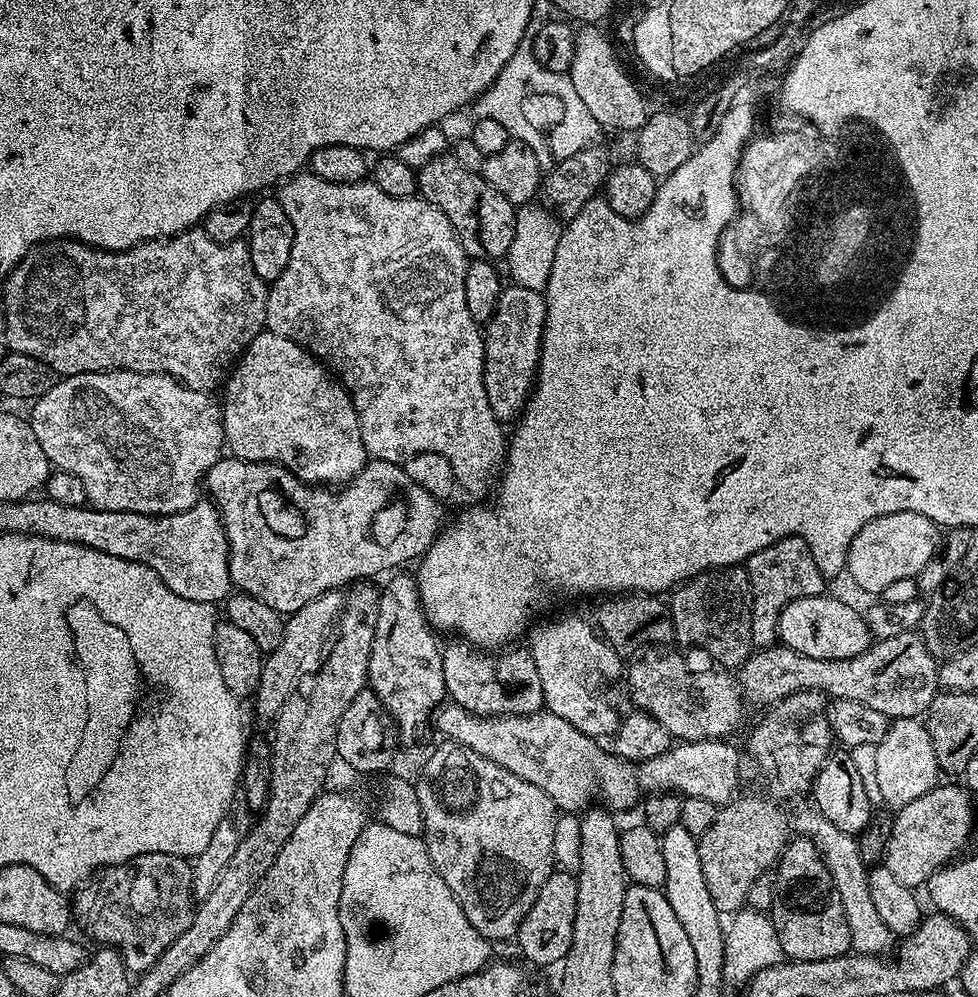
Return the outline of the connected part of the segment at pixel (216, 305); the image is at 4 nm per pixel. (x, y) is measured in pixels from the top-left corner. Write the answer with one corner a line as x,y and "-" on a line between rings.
197,226
180,232
176,236
165,236
162,240
146,240
128,248
125,252
105,252
103,248
91,248
75,238
49,240
36,245
12,268
10,275
2,281
4,288
4,340
7,347
18,354
30,354
46,362
61,377
83,372
161,372
182,381
199,392
211,393
225,383
234,365
248,349
248,343
265,331
266,302
269,285
258,274
254,274
254,262
250,262
250,250
243,239
220,244
207,236
203,227

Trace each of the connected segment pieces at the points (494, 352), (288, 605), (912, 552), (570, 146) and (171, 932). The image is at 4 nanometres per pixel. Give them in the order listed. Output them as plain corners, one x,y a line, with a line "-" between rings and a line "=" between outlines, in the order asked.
509,283
498,298
498,306
487,324
483,325
484,385
490,410
501,422
515,421
528,403
536,382
536,367
544,341
546,306
541,293
=
228,454
218,462
214,462
214,466
210,466
206,477
206,492
216,509
220,511
220,517
224,523
224,533
228,539
228,565
233,589
245,592
247,596
258,598
258,602
266,602
266,606
270,606
275,612
281,614
291,614
301,610
302,606
313,602
314,598
326,594
327,591
343,589
345,586
363,581
365,578
376,578
372,576
378,575
379,572
391,573
393,570
399,569
396,568
399,564
408,564
411,560
412,563
419,561
427,548
435,542
436,536
446,523
445,505
441,501
435,500
430,494
426,494
426,490
422,490
422,486
418,486
418,482
413,482
403,466
385,460
369,459
364,469
353,480
333,490
328,486
305,484
303,480
298,479
293,472
288,471
281,464
274,464
266,460
239,460
236,456
=
899,512
898,514
886,514
882,518
874,518
854,534
848,551
848,562
846,565
846,576
849,576
864,592
876,592
883,594
886,586
899,582
902,578
914,578
930,562
930,558
936,556
942,543
942,529
930,518
913,512
=
527,43
514,50
510,62
502,66
498,78
471,105
470,112
473,117
489,116
506,126
509,137
530,146
544,166
554,166
570,158
570,154
578,154
578,150
593,147
602,135
594,114
578,98
571,75
546,70
534,58
=
147,852
127,864
112,864
75,889
70,900
72,919
100,946
115,948
129,973
150,970
190,926
194,911
192,864
174,854

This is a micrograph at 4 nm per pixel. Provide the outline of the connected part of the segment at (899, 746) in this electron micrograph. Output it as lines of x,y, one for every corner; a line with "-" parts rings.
919,719
892,720
888,726
886,738
876,745
875,773
878,778
878,790
885,805
899,810
914,798
922,798
931,788
937,787
942,773
938,758
934,758
934,742
930,742
927,723

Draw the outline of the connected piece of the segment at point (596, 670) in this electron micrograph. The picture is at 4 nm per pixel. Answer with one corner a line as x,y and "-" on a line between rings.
556,616
531,633
530,651
538,666
538,678
542,678
544,708
582,730
582,734
608,738
622,719
612,699
616,696
616,683
621,683
625,675
626,664
620,661
621,653
610,647
589,621
588,624
580,616

